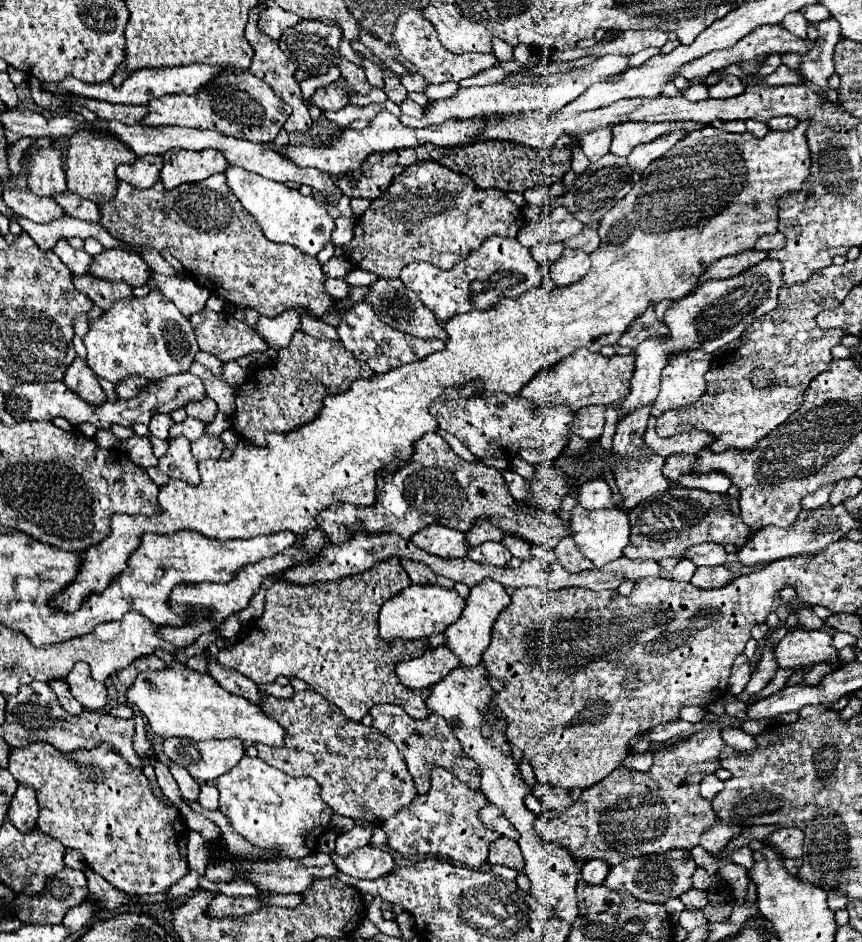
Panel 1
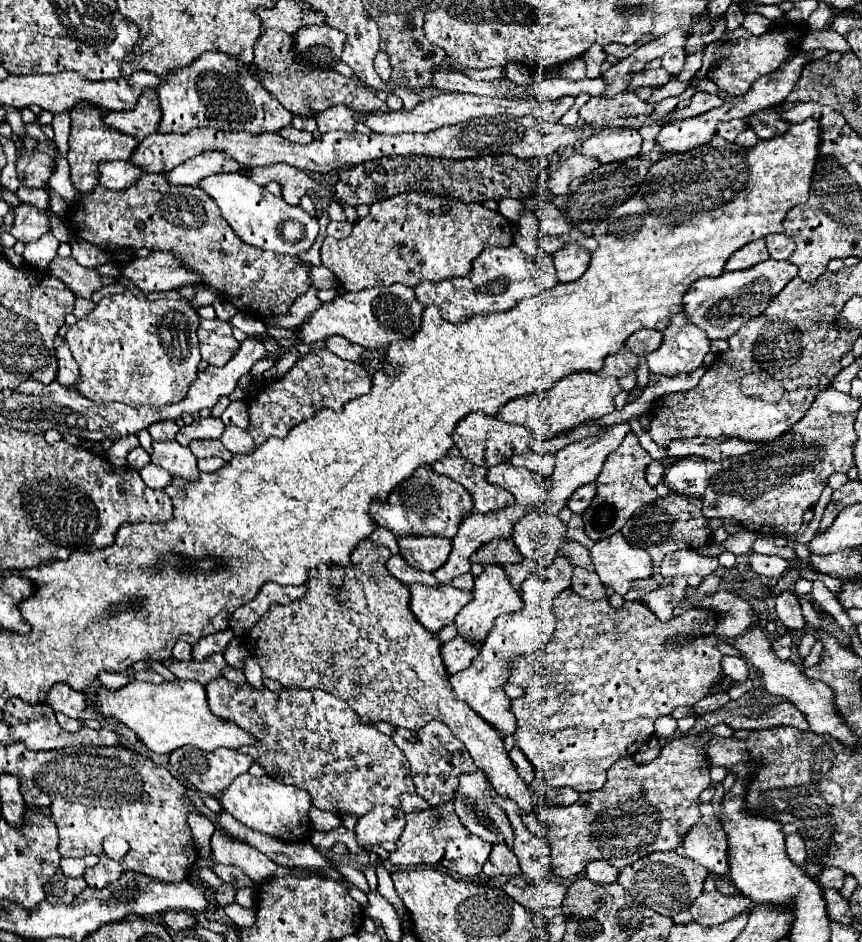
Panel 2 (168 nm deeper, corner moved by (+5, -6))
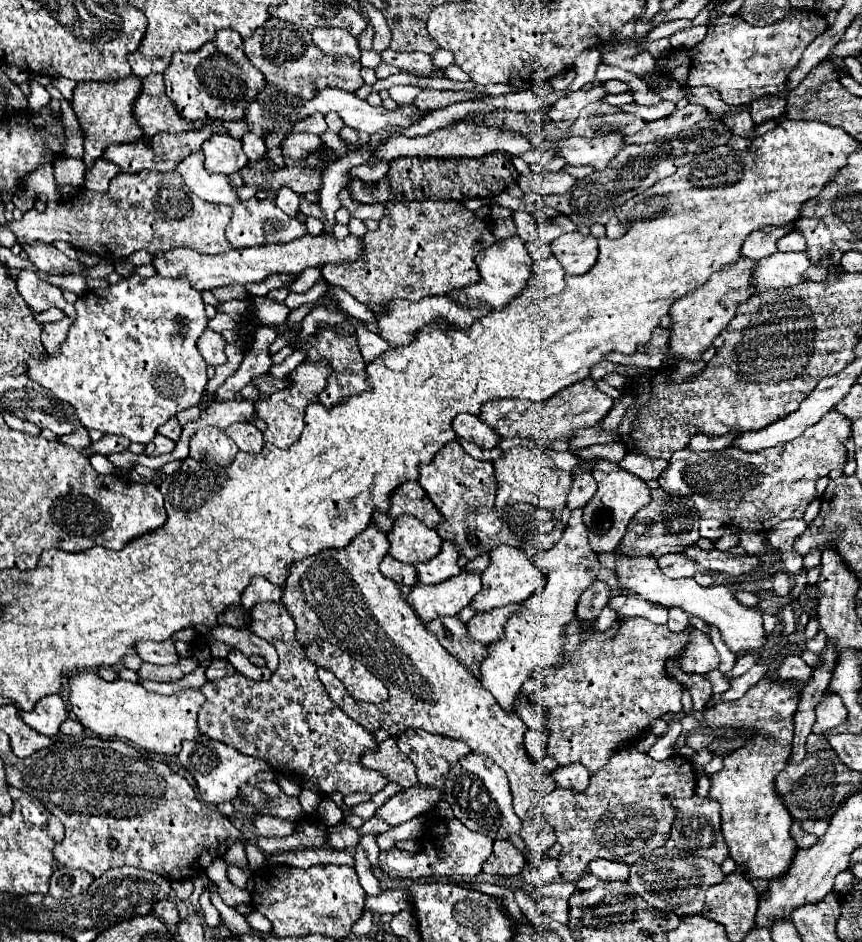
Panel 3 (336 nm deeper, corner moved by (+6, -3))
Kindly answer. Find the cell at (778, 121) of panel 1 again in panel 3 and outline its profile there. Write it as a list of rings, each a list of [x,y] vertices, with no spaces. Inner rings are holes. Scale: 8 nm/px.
[[[771,95],[771,97],[763,97],[763,99],[757,99],[755,103],[751,103],[749,113],[751,113],[753,121],[759,125],[769,119],[779,119],[785,113],[785,107],[787,107],[785,97]]]

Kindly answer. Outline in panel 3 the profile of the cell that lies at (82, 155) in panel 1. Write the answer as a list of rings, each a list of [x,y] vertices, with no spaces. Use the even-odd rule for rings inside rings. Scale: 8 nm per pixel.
[[[129,75],[121,81],[85,81],[77,83],[75,95],[73,95],[73,111],[79,117],[79,123],[85,131],[85,165],[87,169],[103,155],[103,151],[109,145],[119,143],[133,143],[143,135],[143,129],[137,127],[133,117],[133,103],[139,97],[141,91],[141,77]]]

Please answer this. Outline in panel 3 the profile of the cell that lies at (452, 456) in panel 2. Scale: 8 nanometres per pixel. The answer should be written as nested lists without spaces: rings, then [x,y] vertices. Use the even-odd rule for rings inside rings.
[[[451,441],[435,453],[435,459],[431,463],[419,465],[417,481],[443,515],[443,523],[435,531],[443,541],[451,541],[459,549],[459,555],[465,555],[471,561],[477,555],[487,553],[503,543],[513,547],[523,545],[523,541],[495,513],[493,501],[497,483],[491,461],[473,459],[457,441]]]

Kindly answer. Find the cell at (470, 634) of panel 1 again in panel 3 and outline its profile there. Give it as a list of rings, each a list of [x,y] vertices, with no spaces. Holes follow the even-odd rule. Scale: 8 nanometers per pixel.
[[[511,545],[493,547],[491,565],[483,571],[481,579],[483,579],[483,589],[481,589],[481,593],[475,595],[475,599],[471,603],[471,607],[477,613],[489,611],[493,607],[505,607],[509,603],[521,603],[521,601],[529,599],[531,595],[535,595],[535,591],[539,591],[543,587],[543,583],[547,581],[547,579],[543,579],[543,571],[539,571],[539,567],[535,567],[535,561],[531,561],[523,549],[511,547]]]

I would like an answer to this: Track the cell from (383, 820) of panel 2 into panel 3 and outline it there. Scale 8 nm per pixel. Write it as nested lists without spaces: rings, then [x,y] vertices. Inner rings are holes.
[[[413,785],[397,795],[393,795],[379,811],[375,817],[391,823],[391,825],[401,825],[413,817],[419,817],[431,809],[437,807],[437,803],[443,799],[443,791],[435,787],[423,787],[423,785]]]

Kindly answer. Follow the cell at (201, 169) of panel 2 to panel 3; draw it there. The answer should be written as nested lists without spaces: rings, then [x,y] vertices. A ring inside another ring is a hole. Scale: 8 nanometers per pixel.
[[[213,135],[205,141],[205,169],[209,173],[231,175],[239,171],[247,163],[247,155],[243,153],[241,139],[233,139],[231,135]]]

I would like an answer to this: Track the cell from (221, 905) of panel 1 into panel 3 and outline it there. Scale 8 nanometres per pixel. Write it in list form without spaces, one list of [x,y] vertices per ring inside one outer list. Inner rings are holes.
[[[159,901],[153,907],[153,915],[157,915],[165,925],[177,925],[179,923],[179,911],[171,901]]]

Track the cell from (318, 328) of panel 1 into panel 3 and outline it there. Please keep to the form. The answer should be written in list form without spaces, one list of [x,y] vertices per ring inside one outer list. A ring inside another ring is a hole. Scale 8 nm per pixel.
[[[357,327],[355,335],[357,335],[357,339],[359,339],[359,349],[361,349],[361,355],[363,355],[365,363],[373,361],[375,357],[379,357],[379,355],[385,353],[387,349],[391,349],[391,343],[387,343],[385,339],[379,339],[379,335],[371,333],[371,331],[365,329],[365,327]]]

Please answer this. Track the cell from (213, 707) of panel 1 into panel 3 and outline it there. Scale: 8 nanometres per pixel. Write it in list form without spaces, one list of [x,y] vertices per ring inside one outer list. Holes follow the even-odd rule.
[[[73,673],[69,679],[69,707],[77,715],[79,723],[93,731],[95,735],[109,739],[131,741],[135,747],[141,747],[149,753],[177,755],[185,739],[197,739],[197,713],[205,697],[201,691],[187,689],[173,695],[159,695],[147,691],[139,683],[129,683],[123,679],[105,681],[97,673]]]

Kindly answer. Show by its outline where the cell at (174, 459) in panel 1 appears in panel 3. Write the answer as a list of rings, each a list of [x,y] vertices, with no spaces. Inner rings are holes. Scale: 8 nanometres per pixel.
[[[155,435],[155,439],[151,443],[145,445],[145,455],[163,455],[163,453],[171,453],[175,449],[175,443],[171,439],[165,439],[163,435]]]

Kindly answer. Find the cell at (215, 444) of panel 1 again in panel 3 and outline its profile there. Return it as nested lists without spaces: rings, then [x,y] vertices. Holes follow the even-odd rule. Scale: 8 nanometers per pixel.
[[[205,427],[191,437],[191,457],[217,465],[229,465],[235,459],[237,445],[225,435],[223,429]]]

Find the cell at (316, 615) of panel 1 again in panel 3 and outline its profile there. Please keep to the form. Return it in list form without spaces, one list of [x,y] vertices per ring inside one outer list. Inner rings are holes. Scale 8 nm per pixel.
[[[371,521],[345,549],[325,549],[299,563],[293,563],[283,587],[283,603],[297,623],[297,641],[309,645],[315,639],[327,639],[351,657],[361,661],[389,689],[385,703],[373,705],[351,699],[341,691],[339,679],[317,669],[327,695],[343,707],[343,713],[369,731],[385,729],[397,737],[409,727],[421,727],[429,733],[465,741],[471,751],[489,755],[509,777],[513,807],[523,827],[519,835],[525,841],[527,855],[536,867],[549,847],[555,845],[555,831],[545,823],[539,801],[557,785],[545,767],[535,763],[525,747],[525,723],[515,711],[503,711],[493,695],[477,683],[477,679],[439,645],[435,635],[421,623],[411,605],[403,599],[401,587],[379,571],[381,559],[387,555],[389,543]]]

